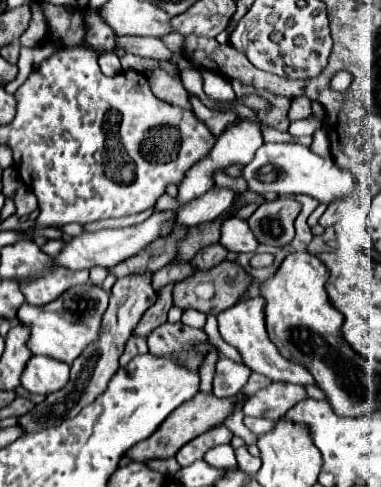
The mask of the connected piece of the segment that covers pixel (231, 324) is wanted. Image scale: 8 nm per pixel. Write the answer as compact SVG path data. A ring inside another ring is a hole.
M251 298L247 302L239 302L239 304L223 310L221 314L217 314L217 320L219 320L219 332L221 332L223 340L239 350L243 362L253 372L259 372L275 382L291 382L291 384L299 384L299 386L317 384L305 366L283 358L279 354L277 346L269 340L267 330L265 330L265 318L263 318L263 298Z

